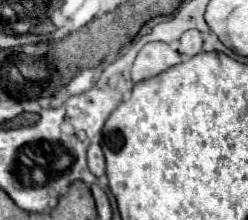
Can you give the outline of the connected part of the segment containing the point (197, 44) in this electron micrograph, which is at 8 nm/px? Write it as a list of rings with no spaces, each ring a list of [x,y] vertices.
[[[190,29],[186,31],[182,37],[180,37],[180,45],[178,45],[178,51],[186,57],[192,57],[192,55],[198,55],[202,51],[202,33],[196,31],[196,29]]]

